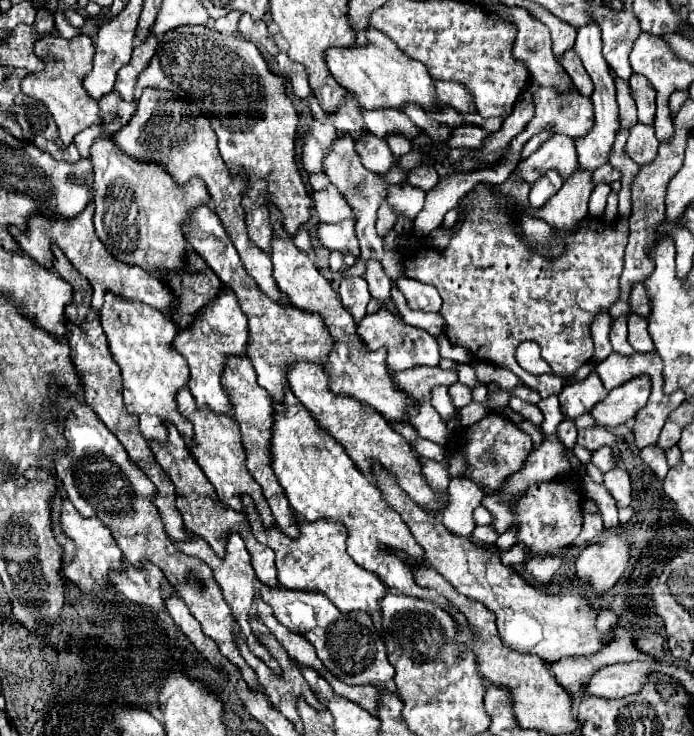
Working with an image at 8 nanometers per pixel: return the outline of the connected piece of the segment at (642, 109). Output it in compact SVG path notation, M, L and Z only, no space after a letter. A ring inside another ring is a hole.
M632 74L628 80L628 86L632 90L632 98L638 106L638 120L642 124L654 124L654 112L656 112L656 92L652 84L642 74Z

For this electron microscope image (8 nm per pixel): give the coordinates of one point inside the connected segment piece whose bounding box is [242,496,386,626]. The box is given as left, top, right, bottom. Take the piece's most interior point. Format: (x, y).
(317, 560)

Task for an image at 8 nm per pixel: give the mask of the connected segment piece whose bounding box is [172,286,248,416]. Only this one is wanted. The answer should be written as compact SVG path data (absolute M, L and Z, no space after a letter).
M226 286L206 308L202 308L202 314L198 314L188 328L178 330L176 338L172 340L172 348L176 352L180 352L190 366L188 388L190 388L198 408L202 408L206 404L206 406L210 406L210 410L230 416L230 398L224 392L220 378L222 378L226 358L228 356L246 356L246 344L248 344L248 318L240 310L234 292L230 292L230 288L226 288Z

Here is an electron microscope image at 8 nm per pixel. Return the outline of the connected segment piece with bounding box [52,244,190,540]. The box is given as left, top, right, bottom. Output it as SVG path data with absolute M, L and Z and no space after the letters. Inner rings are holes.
M54 244L52 248L54 252L54 270L66 280L72 284L74 288L74 300L72 304L66 308L66 324L70 324L70 336L68 336L68 344L70 344L70 350L72 350L72 362L74 362L74 368L80 376L80 382L82 382L82 392L84 392L84 400L86 404L90 404L94 408L94 412L100 416L100 420L106 424L108 430L114 432L114 436L120 440L120 444L126 448L130 460L142 468L142 472L154 482L156 486L156 496L152 498L154 506L158 508L158 512L162 514L162 520L164 520L164 526L166 526L166 532L172 540L186 540L186 536L190 536L186 530L184 530L184 524L182 524L182 516L180 512L176 510L174 506L174 500L176 500L176 494L174 494L174 484L172 480L166 476L166 472L162 472L160 464L154 460L154 454L152 450L148 448L148 440L142 436L140 432L140 426L138 426L138 420L134 418L134 414L128 414L128 410L124 408L122 404L122 376L118 372L118 364L114 364L112 356L110 356L110 350L108 350L108 344L106 344L106 336L102 332L102 326L100 326L100 316L98 312L92 310L90 306L90 298L92 298L92 288L88 284L88 280L70 264L70 260L66 260L64 252Z

